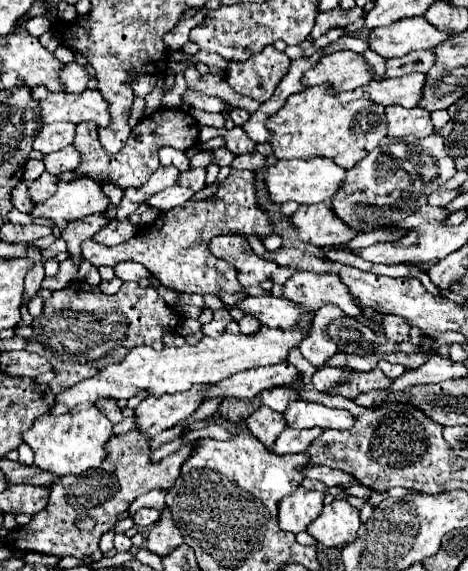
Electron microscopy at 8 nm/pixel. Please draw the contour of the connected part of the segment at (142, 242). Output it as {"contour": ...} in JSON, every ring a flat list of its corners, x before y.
{"contour":[[232,168,230,176,220,184,218,192,212,200,192,200,184,206,170,208,168,212,160,212,154,224,148,228,140,228,138,234,118,244,116,248,108,248,104,244,96,244,94,240,86,240,82,244,84,260,94,266,116,266,118,262,140,262,144,264,164,286,178,292,194,292,194,294,212,294,220,292,240,292,242,284,238,282,238,272,232,264,210,252,210,240,222,234,242,234,242,236,264,236,274,234,274,218,258,204,254,172,252,170,236,170]]}

